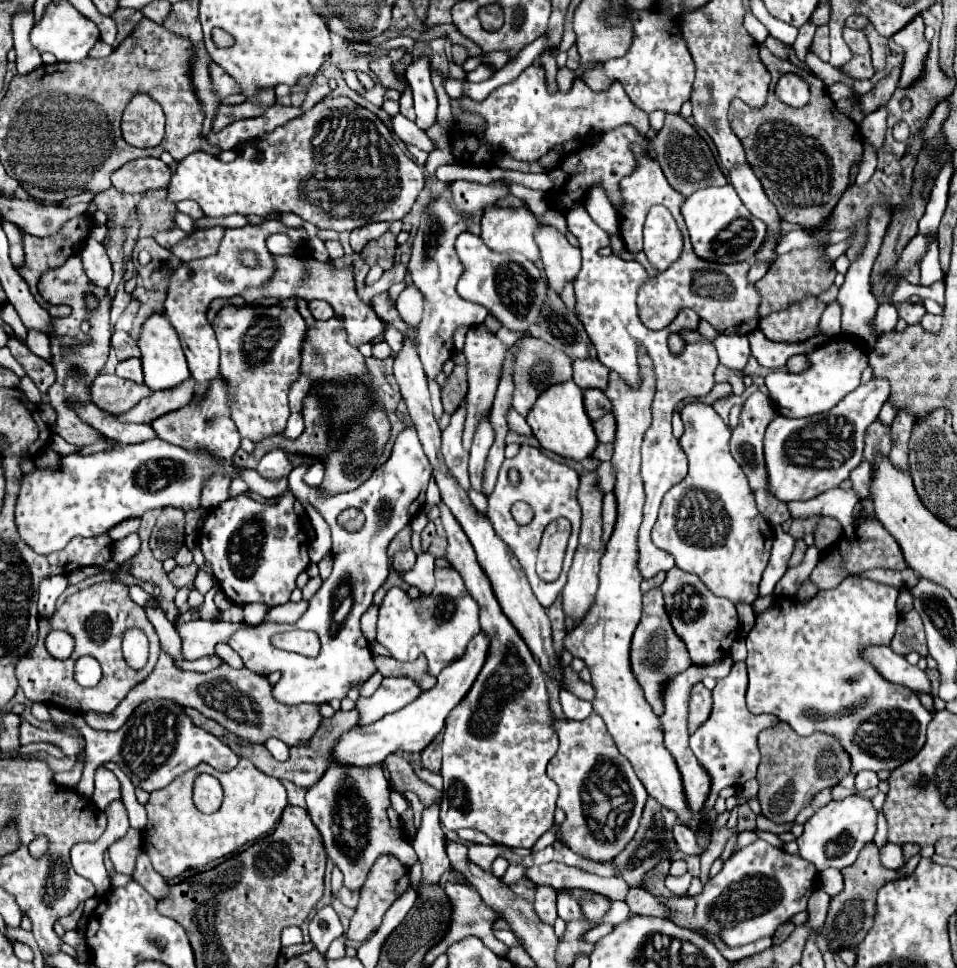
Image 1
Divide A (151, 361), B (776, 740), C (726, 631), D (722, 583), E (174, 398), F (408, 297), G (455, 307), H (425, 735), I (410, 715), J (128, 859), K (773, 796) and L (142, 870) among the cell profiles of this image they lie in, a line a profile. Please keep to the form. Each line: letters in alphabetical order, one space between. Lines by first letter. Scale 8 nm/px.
A
B K
C
D
E
F
G
H I
J
L

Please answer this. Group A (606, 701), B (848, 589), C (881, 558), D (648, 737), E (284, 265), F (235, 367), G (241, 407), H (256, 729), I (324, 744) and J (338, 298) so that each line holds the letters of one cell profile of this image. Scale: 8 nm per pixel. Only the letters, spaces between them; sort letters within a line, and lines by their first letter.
A D
B
C
E J
F G
H
I

